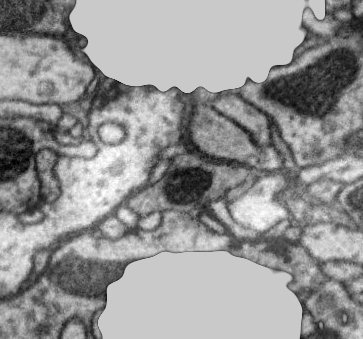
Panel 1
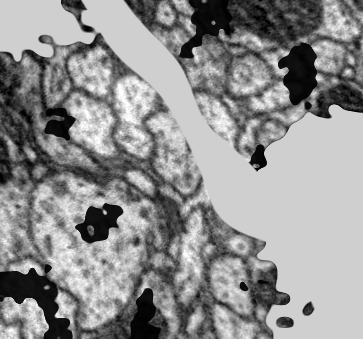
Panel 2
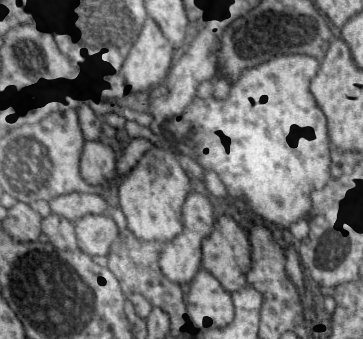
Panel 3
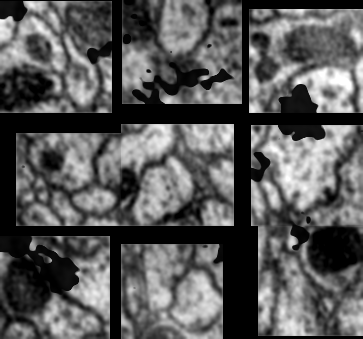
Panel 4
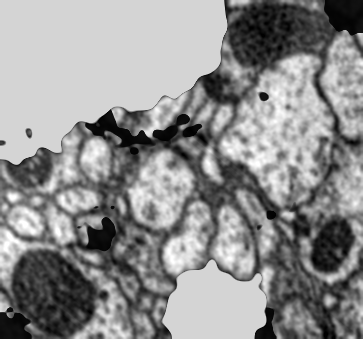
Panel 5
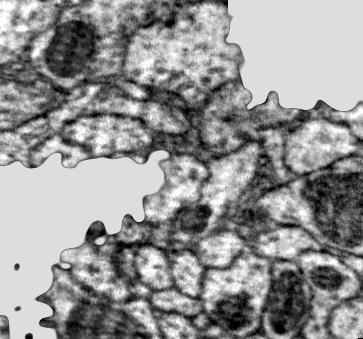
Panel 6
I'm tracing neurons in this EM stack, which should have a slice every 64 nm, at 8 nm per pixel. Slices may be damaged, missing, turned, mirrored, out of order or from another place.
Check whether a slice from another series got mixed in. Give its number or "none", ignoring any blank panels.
1

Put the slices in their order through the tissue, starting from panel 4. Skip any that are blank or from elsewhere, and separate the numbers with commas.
4, 6, 5, 2, 3

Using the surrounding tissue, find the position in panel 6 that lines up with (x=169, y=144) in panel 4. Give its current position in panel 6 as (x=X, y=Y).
(x=217, y=166)

